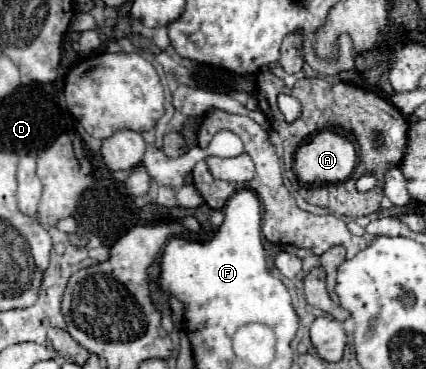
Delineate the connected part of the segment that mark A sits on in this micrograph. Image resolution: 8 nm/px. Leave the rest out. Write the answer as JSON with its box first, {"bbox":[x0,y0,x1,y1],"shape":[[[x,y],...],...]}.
{"bbox":[294,128,358,186],"shape":[[[328,128],[328,130],[320,130],[320,132],[312,134],[310,140],[300,144],[300,148],[296,150],[294,172],[296,172],[298,180],[302,184],[308,184],[308,186],[312,186],[312,184],[336,184],[336,182],[346,180],[352,174],[356,160],[358,160],[358,156],[356,156],[354,142],[346,134]]]}

